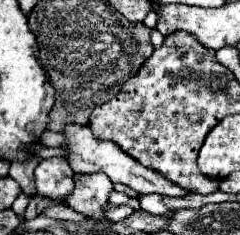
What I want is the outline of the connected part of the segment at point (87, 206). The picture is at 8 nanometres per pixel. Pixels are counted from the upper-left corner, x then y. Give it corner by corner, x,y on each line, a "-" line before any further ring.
102,173
94,175
78,175
76,177
76,191
66,199
70,207
74,207
78,213
88,217
100,217
104,215
106,207
110,205
110,193
114,191
114,183

